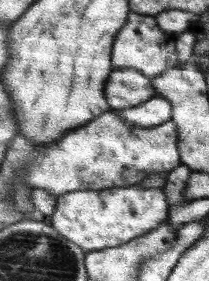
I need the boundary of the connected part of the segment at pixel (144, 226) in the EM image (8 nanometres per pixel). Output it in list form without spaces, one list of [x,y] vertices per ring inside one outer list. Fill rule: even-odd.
[[[114,187],[99,191],[77,190],[59,196],[55,211],[48,217],[65,238],[79,244],[83,251],[94,252],[117,247],[147,234],[168,217],[169,203],[162,188]]]

